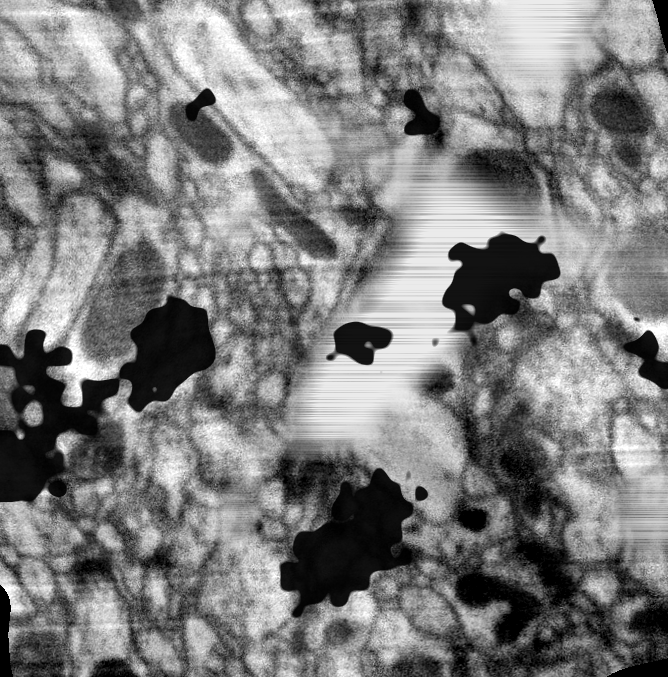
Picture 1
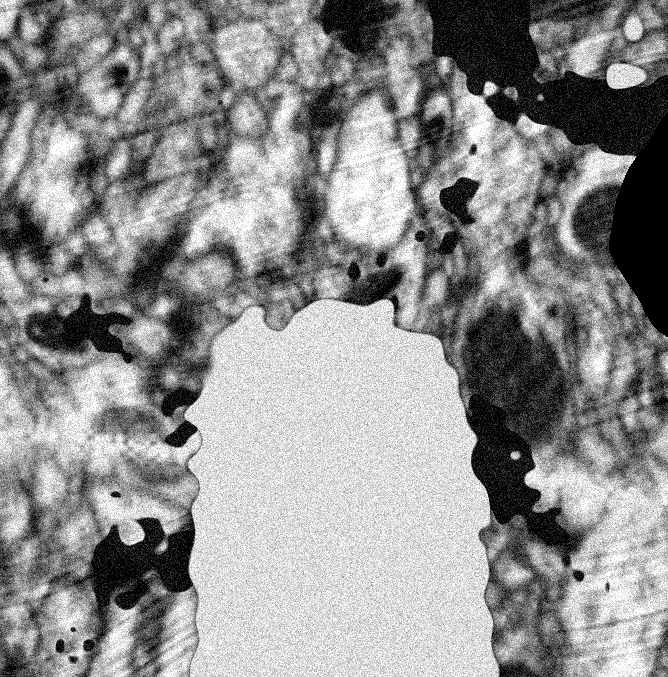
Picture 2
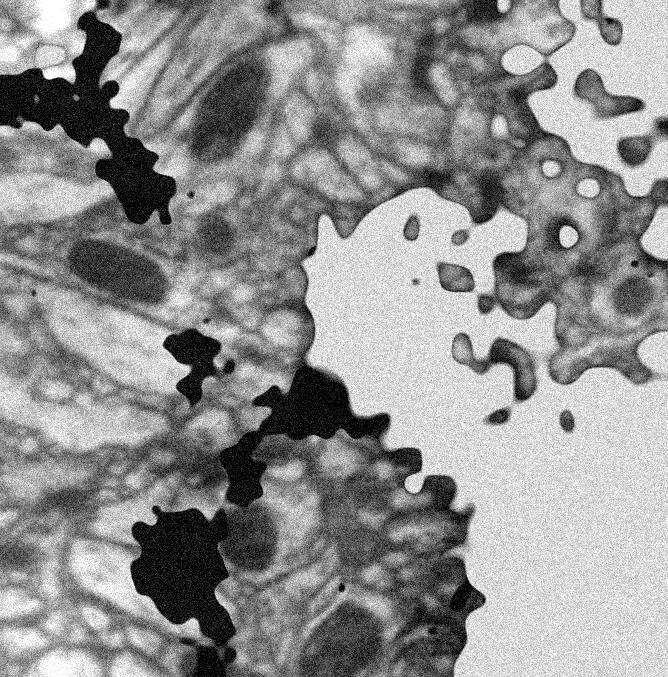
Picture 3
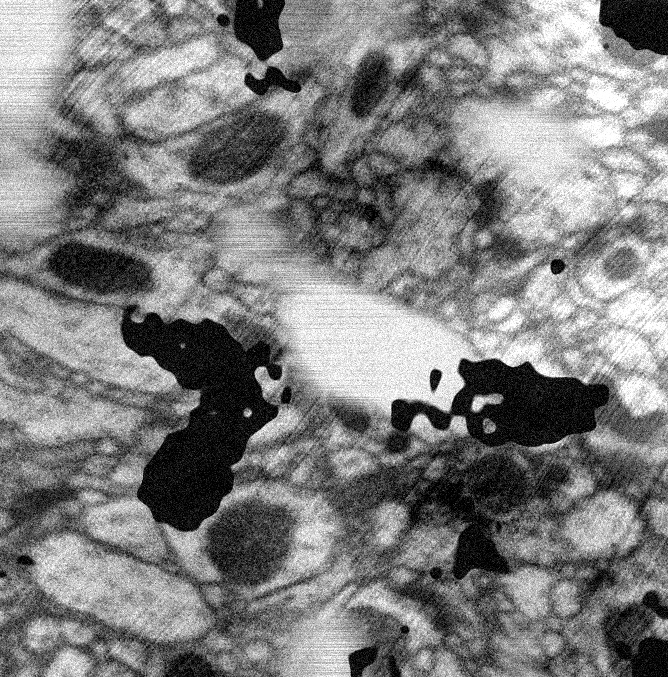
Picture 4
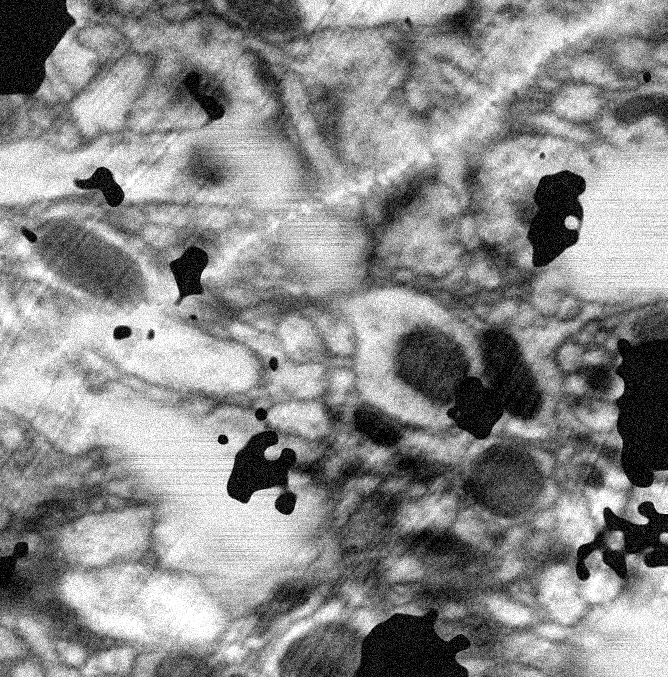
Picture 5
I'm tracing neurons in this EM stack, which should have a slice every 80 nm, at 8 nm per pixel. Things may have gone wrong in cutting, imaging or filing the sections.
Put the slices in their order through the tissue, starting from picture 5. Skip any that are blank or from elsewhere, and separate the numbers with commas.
5, 3, 4, 1, 2

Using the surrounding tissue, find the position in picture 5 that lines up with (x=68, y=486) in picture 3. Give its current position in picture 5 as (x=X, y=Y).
(x=57, y=494)

